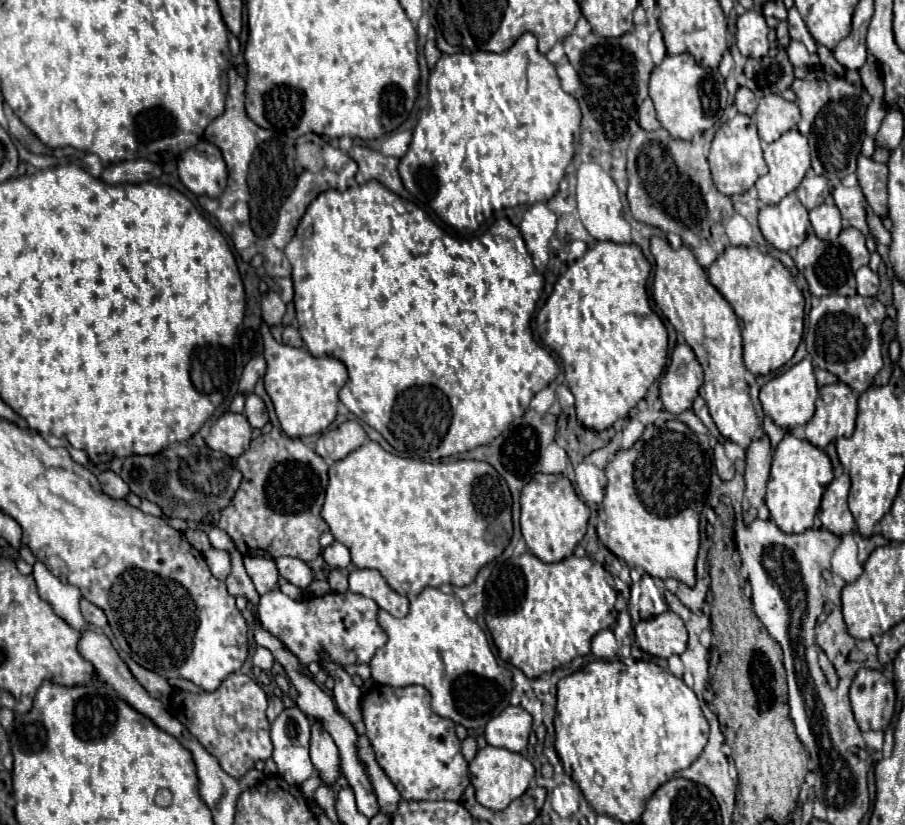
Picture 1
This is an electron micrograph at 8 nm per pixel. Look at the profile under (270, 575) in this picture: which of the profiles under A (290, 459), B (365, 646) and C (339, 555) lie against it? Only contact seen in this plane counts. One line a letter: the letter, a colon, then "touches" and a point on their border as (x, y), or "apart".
A: touches (260, 555)
B: touches (269, 590)
C: apart

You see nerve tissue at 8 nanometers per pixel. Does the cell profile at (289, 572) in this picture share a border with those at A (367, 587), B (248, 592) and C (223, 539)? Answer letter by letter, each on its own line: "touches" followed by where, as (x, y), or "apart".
A: apart
B: apart
C: apart

